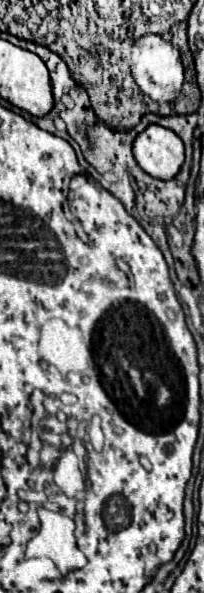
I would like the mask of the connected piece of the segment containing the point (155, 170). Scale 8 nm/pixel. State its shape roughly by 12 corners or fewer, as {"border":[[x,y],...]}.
{"border":[[148,126],[134,140],[138,166],[158,180],[176,178],[182,140]]}

